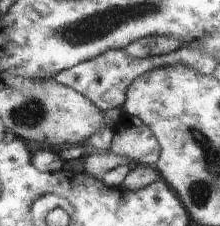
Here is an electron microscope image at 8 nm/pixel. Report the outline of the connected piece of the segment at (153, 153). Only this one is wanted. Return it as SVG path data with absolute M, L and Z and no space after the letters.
M123 113L115 125L109 150L114 154L124 155L125 158L132 159L133 163L137 165L155 165L160 156L160 145L153 132L141 119L127 113Z

